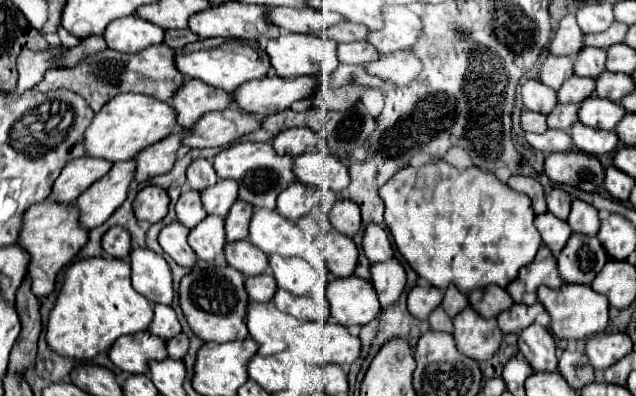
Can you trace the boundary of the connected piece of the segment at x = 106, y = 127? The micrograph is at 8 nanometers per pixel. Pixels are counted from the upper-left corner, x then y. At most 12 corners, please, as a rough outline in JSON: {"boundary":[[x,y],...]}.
{"boundary":[[146,95],[110,99],[84,131],[90,157],[128,161],[176,131]]}

